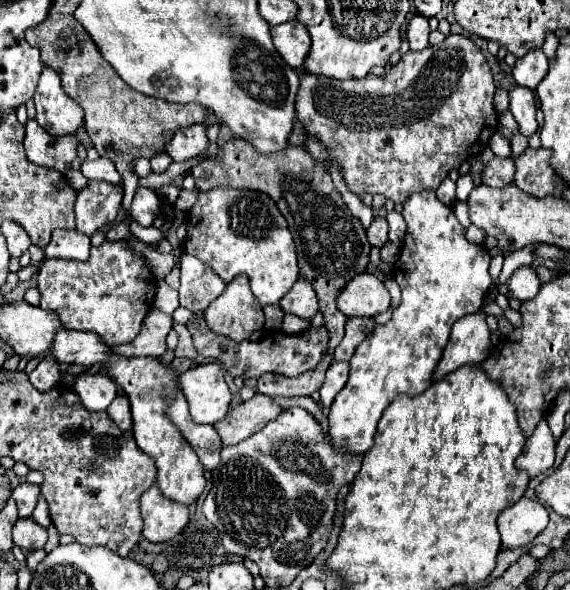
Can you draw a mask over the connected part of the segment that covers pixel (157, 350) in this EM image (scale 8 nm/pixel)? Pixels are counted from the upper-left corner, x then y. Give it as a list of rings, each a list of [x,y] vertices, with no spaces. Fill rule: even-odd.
[[[152,309],[148,313],[148,319],[144,319],[144,327],[140,329],[140,335],[128,345],[110,347],[110,351],[116,351],[116,355],[124,357],[160,357],[166,351],[166,335],[172,329],[172,317]]]

